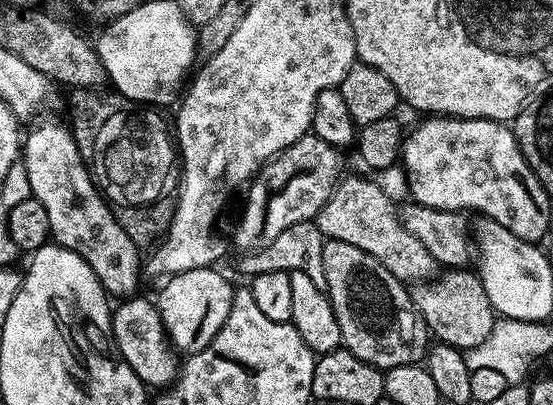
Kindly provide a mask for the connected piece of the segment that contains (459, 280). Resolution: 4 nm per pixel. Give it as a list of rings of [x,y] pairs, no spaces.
[[[446,269],[437,277],[409,288],[414,308],[422,314],[431,336],[439,344],[469,349],[480,345],[488,333],[492,333],[496,322],[494,306],[484,293],[484,285],[477,274],[470,269]]]

